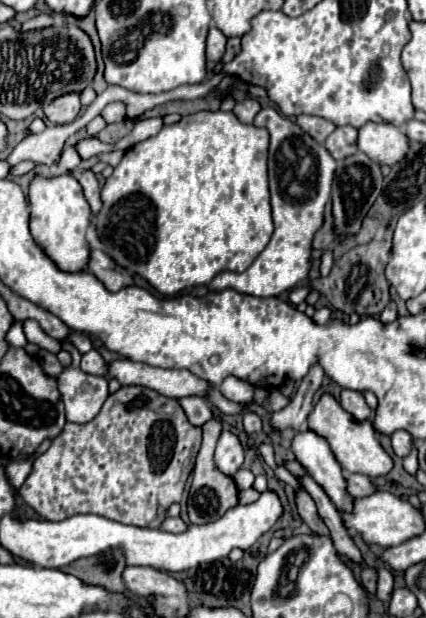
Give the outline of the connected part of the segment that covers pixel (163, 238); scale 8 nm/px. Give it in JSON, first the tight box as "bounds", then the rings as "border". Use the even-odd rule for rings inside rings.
{"bounds":[92,111,274,295],"border":[[[198,111],[194,115],[182,117],[174,125],[168,125],[168,127],[164,125],[158,135],[136,143],[132,149],[128,149],[124,153],[124,159],[120,161],[120,165],[114,167],[114,173],[106,179],[106,183],[102,187],[102,211],[96,217],[96,221],[92,221],[92,223],[96,223],[98,235],[104,243],[104,251],[118,265],[138,273],[156,291],[160,291],[164,295],[174,295],[190,285],[206,285],[222,271],[238,271],[238,273],[246,271],[252,265],[252,261],[256,259],[256,255],[260,255],[260,251],[268,245],[268,239],[272,237],[272,231],[274,231],[270,191],[268,191],[268,167],[266,167],[268,143],[270,143],[268,129],[242,123],[242,121],[238,121],[238,117],[232,111],[228,111],[228,113],[226,111]]]}

